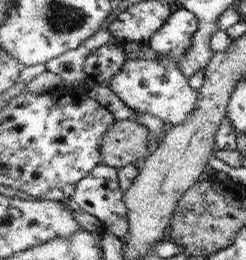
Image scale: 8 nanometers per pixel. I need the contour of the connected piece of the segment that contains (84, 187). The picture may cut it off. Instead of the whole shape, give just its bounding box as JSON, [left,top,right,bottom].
[72,164,129,239]

